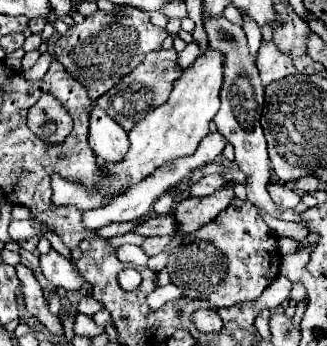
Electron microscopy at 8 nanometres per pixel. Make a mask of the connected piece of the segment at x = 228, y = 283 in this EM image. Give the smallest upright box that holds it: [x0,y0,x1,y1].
[166,199,282,307]

